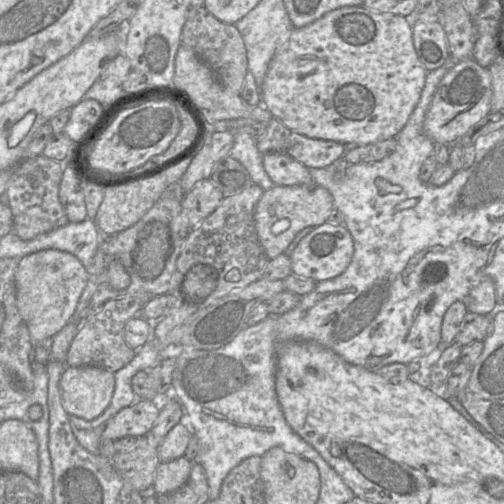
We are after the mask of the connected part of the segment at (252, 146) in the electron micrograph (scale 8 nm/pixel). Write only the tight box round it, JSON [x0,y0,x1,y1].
[230,129,275,191]

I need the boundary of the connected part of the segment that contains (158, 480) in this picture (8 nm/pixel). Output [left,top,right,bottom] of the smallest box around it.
[153,457,193,495]

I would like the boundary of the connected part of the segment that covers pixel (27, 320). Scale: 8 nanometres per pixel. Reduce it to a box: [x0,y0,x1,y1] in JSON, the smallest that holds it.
[15,249,89,342]

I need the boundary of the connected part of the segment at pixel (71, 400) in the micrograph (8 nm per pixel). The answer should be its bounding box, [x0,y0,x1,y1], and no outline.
[60,366,114,420]

